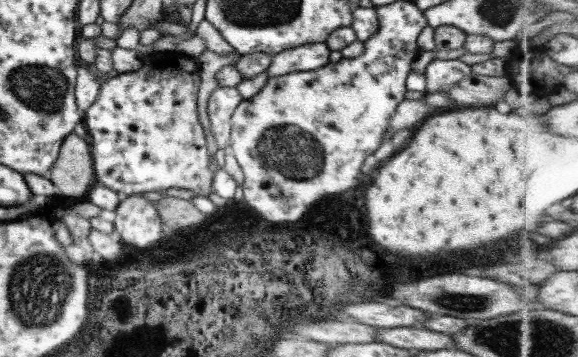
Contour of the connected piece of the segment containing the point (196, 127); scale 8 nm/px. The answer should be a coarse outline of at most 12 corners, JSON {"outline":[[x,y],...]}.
{"outline":[[154,52],[83,115],[96,182],[208,197],[198,60]]}

